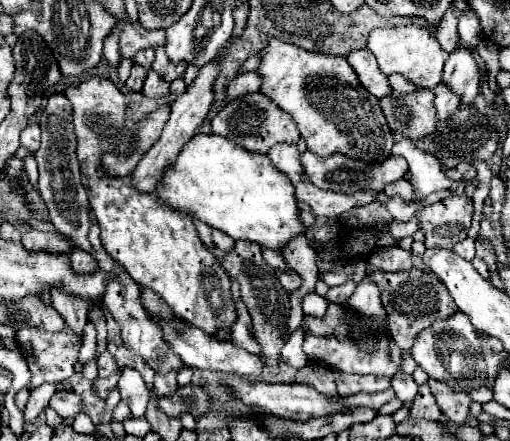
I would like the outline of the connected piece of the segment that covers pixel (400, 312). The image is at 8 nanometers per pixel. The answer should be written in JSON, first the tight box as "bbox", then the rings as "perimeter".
{"bbox":[363,258,457,352],"perimeter":[[[363,258],[363,260],[367,262],[369,280],[373,280],[381,292],[381,302],[387,312],[389,334],[403,352],[411,350],[415,336],[423,328],[431,326],[431,322],[435,318],[449,318],[457,312],[457,304],[449,296],[445,284],[435,274],[425,272],[425,270],[417,270],[417,268],[409,268],[409,270],[401,270],[401,272],[385,272],[381,268],[371,266],[367,258]]]}

